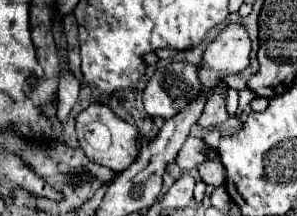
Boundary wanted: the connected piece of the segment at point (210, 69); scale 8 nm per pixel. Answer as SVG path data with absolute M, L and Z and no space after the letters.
M229 25L203 53L203 67L199 71L205 87L217 87L229 73L239 73L249 65L251 41L243 27Z

